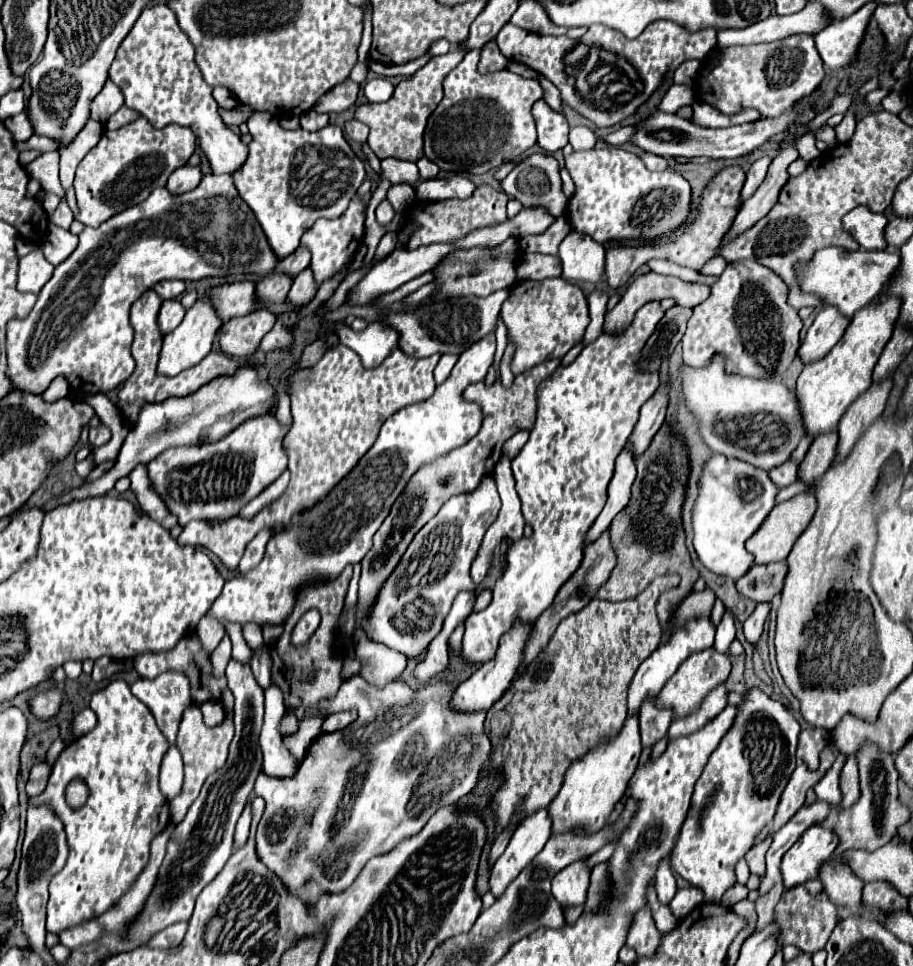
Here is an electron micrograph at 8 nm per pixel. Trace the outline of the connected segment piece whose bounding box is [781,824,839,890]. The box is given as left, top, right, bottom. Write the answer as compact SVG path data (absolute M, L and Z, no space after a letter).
M811 826L803 838L783 856L781 876L785 890L805 884L807 880L819 878L819 868L827 860L831 860L839 838L833 830L819 826Z

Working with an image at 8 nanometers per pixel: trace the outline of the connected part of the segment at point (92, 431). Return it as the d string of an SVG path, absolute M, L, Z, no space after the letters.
M99 424L97 428L89 428L89 444L91 444L93 448L103 446L103 444L107 444L109 440L111 440L111 432L109 432L107 426Z

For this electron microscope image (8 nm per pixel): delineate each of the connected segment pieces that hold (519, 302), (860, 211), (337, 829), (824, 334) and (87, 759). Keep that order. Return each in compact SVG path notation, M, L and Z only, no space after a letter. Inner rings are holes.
M545 278L545 280L525 280L517 282L511 296L501 308L503 322L507 326L509 338L515 342L517 350L513 356L511 370L529 370L539 362L551 358L563 358L575 344L583 340L583 332L589 324L587 298L579 286L567 282L565 278Z
M859 206L843 218L843 228L859 242L863 250L887 250L885 226L887 216L873 214L867 206Z
M355 676L355 678L345 680L341 684L339 692L327 702L345 702L345 706L359 710L359 718L347 730L343 730L339 734L321 734L319 738L315 738L315 742L311 744L295 778L277 780L277 778L267 778L261 772L255 782L255 794L267 802L265 814L263 814L259 828L257 828L257 854L259 854L261 862L287 884L289 890L297 892L297 896L303 898L305 904L313 904L325 892L343 892L345 888L349 888L369 858L385 854L387 850L395 848L403 838L417 834L427 824L427 820L435 814L435 810L439 810L439 806L453 804L453 802L461 800L463 796L467 796L475 788L475 784L481 778L481 772L489 766L487 762L491 760L491 742L485 732L485 712L421 710L421 706L415 704L415 692L413 690L409 692L409 686L403 680L395 680L383 688L377 688L377 686L371 688L371 684L367 680L363 680L361 676Z
M823 306L807 330L803 346L799 348L803 362L815 362L815 358L823 358L841 340L849 322L851 320L845 318L835 306Z
M113 680L107 688L93 694L91 710L97 714L97 726L89 734L75 738L75 742L65 746L53 764L45 792L29 798L29 804L49 804L63 820L67 830L67 864L49 882L47 930L55 934L59 934L63 928L77 926L107 912L141 874L149 858L151 840L169 826L169 804L159 790L159 766L169 750L169 742L155 726L155 718L149 714L147 706L143 706L143 702L131 694L129 684L123 680ZM75 778L81 778L89 786L89 800L77 810L65 802L65 788Z

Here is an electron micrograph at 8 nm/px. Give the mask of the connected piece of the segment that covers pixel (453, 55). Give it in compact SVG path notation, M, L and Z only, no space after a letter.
M453 46L445 56L433 56L427 66L417 70L411 78L405 78L403 82L399 82L391 100L387 100L383 104L375 104L375 106L363 104L357 108L355 118L365 122L371 128L367 144L379 160L393 156L399 160L417 162L417 158L423 156L423 132L427 126L427 118L431 116L431 112L437 108L437 104L443 98L441 82L463 60L463 56L467 52L469 50L465 50L465 48Z

